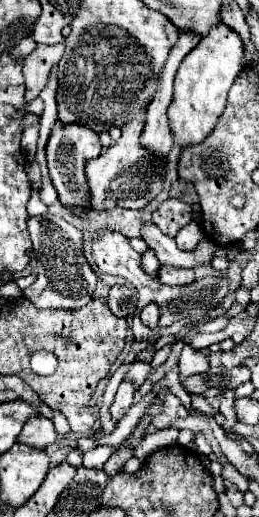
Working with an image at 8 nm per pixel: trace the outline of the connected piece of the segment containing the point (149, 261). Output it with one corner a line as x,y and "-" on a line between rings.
146,248
146,252
142,254
142,268
152,276
152,278
158,278
158,270
160,270
160,262
154,254
152,248

